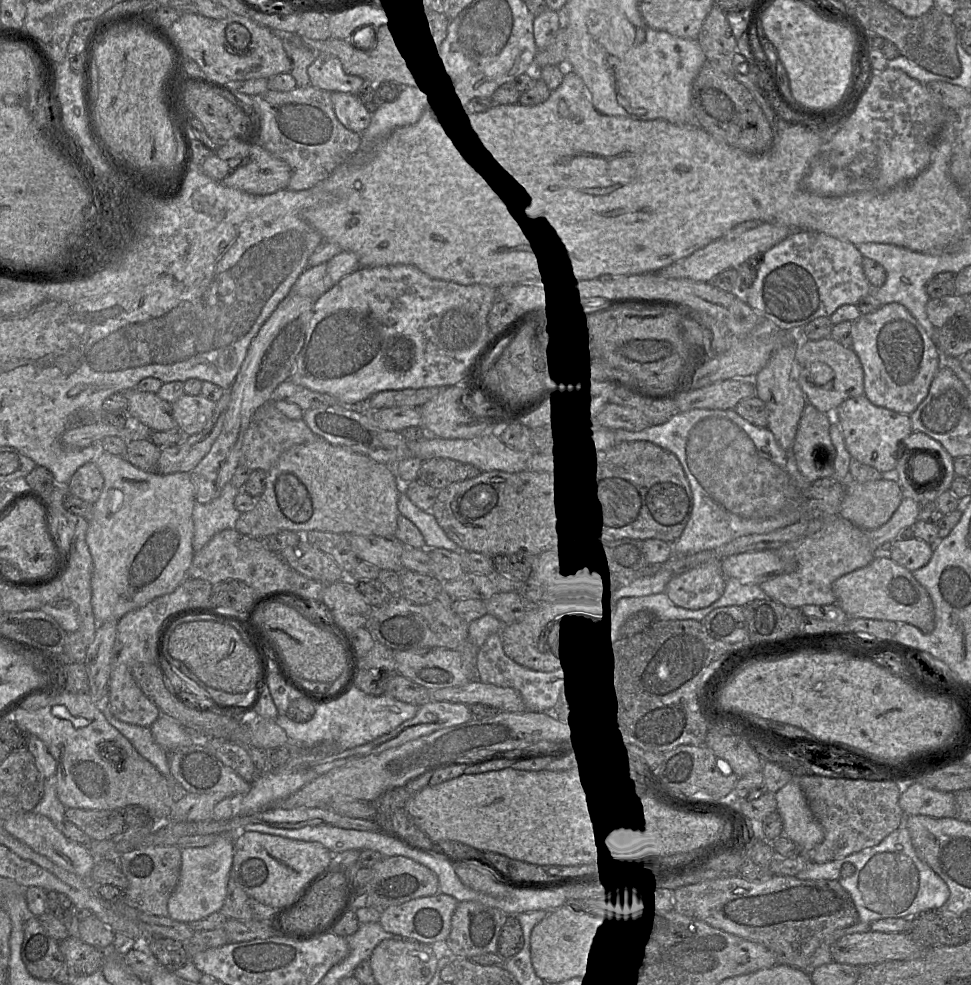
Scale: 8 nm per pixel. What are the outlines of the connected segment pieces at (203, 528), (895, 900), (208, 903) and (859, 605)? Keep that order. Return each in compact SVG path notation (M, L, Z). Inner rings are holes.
M228 482L221 494L210 502L201 504L195 501L192 514L194 553L218 532L235 528L241 513L235 509L234 499L240 490Z
M905 821L879 844L844 858L826 863L808 863L795 877L800 880L836 880L851 896L857 909L858 921L829 936L811 958L814 968L831 963L830 946L839 937L870 931L872 922L884 918L906 918L925 910L941 909L949 898L947 884L918 856Z
M219 834L214 843L205 847L181 849L182 864L177 886L168 900L168 916L190 923L202 920L224 905L227 883L234 859L234 834Z
M878 553L868 565L836 579L832 584L832 591L836 604L849 618L909 623L925 633L934 629L934 605L928 591L908 569L894 562L885 553Z

